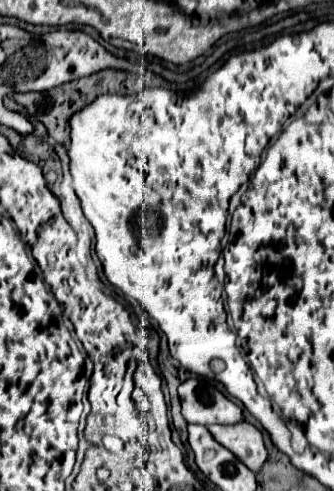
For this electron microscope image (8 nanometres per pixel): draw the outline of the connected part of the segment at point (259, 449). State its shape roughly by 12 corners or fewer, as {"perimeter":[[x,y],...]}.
{"perimeter":[[248,422],[214,424],[214,440],[260,472],[268,452],[258,428]]}

